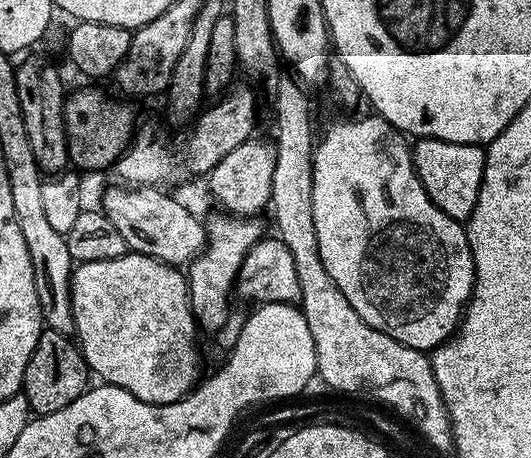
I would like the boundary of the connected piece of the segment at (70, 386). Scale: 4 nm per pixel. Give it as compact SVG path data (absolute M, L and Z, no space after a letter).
M45 330L38 338L38 346L34 346L34 354L30 354L22 395L27 400L29 409L36 416L54 414L54 410L62 410L62 406L70 406L74 398L78 398L86 391L90 384L88 376L90 377L90 369L77 341L63 332Z

